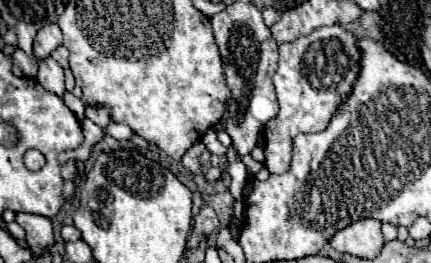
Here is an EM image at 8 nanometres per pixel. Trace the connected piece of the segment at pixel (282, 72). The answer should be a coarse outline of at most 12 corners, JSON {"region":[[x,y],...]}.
{"region":[[339,25],[279,45],[265,167],[319,133],[357,77]]}

